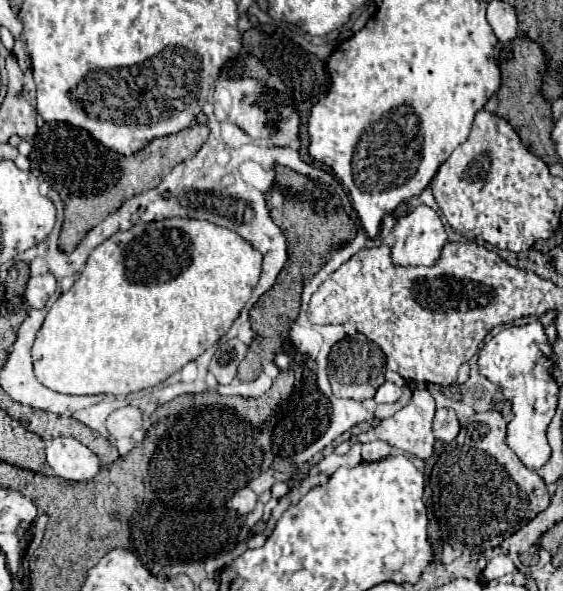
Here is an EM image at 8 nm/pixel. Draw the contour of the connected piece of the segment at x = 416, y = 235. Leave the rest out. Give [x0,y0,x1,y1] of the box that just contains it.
[392,205,446,265]

